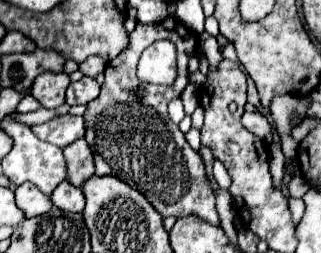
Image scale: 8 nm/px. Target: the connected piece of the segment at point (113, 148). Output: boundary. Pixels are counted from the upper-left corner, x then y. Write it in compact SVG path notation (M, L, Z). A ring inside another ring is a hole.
M176 19L172 29L164 25L166 23L136 23L136 29L128 35L128 47L106 65L106 81L102 91L88 103L84 113L86 141L94 153L96 175L114 175L138 189L162 217L196 215L206 223L218 225L220 221L214 207L214 191L206 179L204 163L168 115L168 103L188 85L188 61L198 49L198 37ZM156 39L170 39L178 47L178 81L170 87L148 85L136 79L138 59Z

